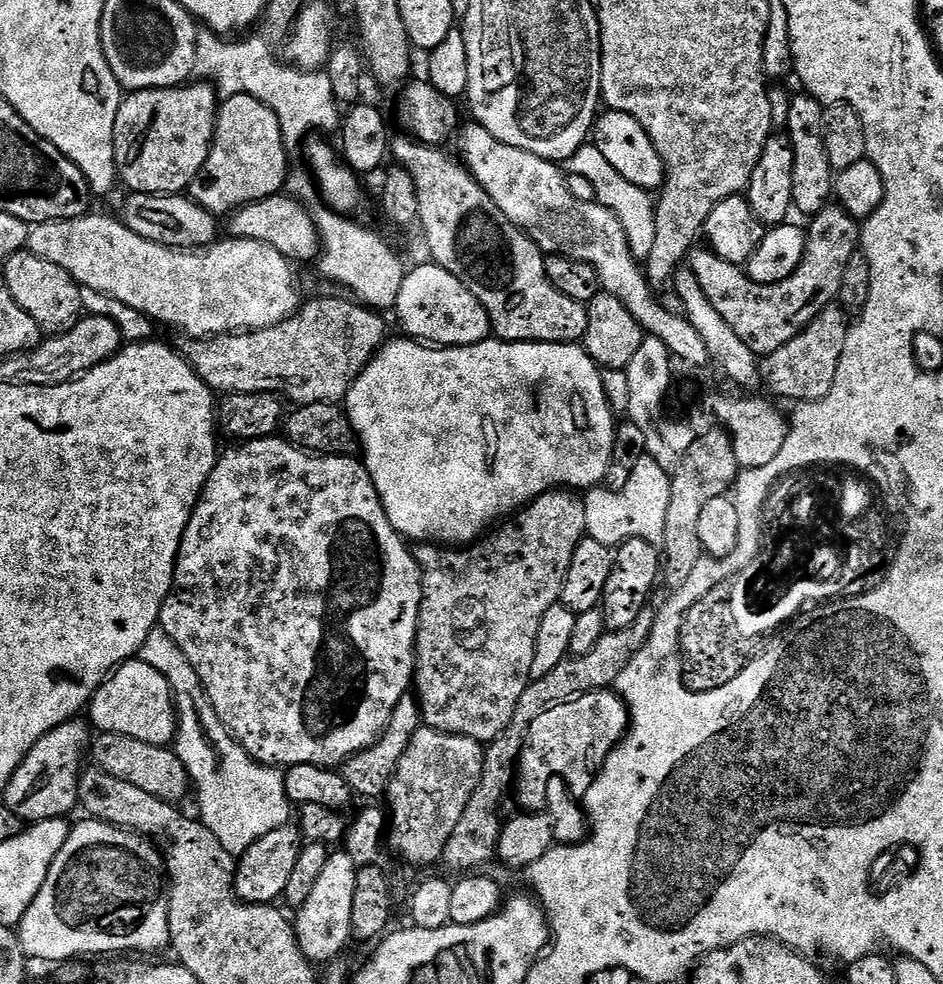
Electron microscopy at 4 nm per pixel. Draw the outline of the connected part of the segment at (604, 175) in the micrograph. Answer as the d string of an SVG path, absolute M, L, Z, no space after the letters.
M585 142L568 159L566 168L569 173L581 175L590 182L596 195L595 203L600 204L606 210L610 210L616 215L618 222L622 222L622 230L626 234L626 242L630 246L632 257L635 260L647 262L650 254L654 250L654 238L656 237L656 200L654 199L653 193L642 186L634 186L634 182L626 182L626 178L622 178L622 174L618 174L618 170L614 170L614 166L610 166L610 162L606 162L606 158L602 158L602 150L598 150L595 144L591 142Z

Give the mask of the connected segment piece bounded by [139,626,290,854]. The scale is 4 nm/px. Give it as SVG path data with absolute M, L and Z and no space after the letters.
M158 626L150 630L150 638L146 638L146 642L140 647L139 659L144 660L146 666L154 666L154 670L158 670L158 674L162 674L162 678L166 678L170 686L178 717L174 751L182 766L186 766L194 796L196 792L196 800L200 803L199 819L214 834L214 838L218 838L218 842L222 842L228 852L242 854L247 848L254 846L254 842L266 838L266 834L270 834L272 830L278 830L283 824L289 823L290 801L284 785L284 772L276 766L259 764L232 737L232 733L220 721L214 706L208 701L208 695L204 693L204 687L198 678L198 670L194 670L194 666L190 666L190 658L186 658L186 654L178 650L178 642L174 642L174 638L170 638L170 634L166 634Z

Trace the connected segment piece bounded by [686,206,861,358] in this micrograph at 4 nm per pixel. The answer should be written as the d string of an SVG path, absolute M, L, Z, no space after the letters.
M842 207L825 208L811 217L809 224L812 225L806 228L808 241L798 270L777 284L755 284L741 265L726 262L707 246L697 247L687 257L687 267L692 269L694 278L698 278L706 298L710 298L710 306L726 318L730 330L734 330L758 358L786 346L790 338L797 336L823 308L839 297L842 274L846 274L850 258L860 248L861 225Z

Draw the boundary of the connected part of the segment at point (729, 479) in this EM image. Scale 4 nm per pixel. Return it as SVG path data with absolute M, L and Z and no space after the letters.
M715 427L709 432L701 431L695 437L690 450L679 463L678 472L671 475L670 510L666 510L662 556L666 561L666 580L668 576L672 586L684 584L700 561L702 549L698 538L698 518L702 510L713 498L729 495L742 471L740 463L734 458L731 436L723 427Z

